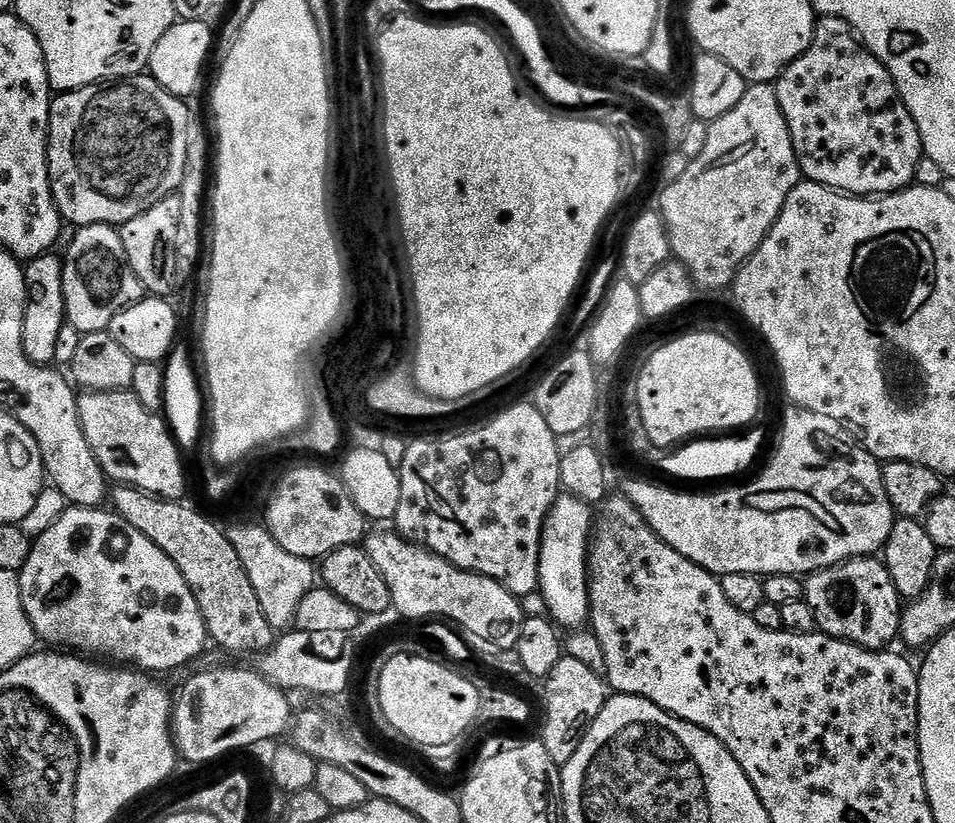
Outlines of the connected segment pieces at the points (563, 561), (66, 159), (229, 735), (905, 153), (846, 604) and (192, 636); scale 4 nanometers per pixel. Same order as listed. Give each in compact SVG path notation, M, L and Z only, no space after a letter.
M562 494L557 498L544 523L540 547L540 587L538 590L546 600L547 615L561 629L576 630L587 625L590 620L588 553L593 531L593 505L567 494Z
M151 74L130 76L61 92L53 99L48 123L48 177L56 208L72 226L119 226L146 214L150 206L179 190L188 165L192 116L181 97L167 92Z
M208 668L197 676L192 676L184 684L180 696L175 697L172 706L172 739L176 741L176 751L192 764L208 764L227 752L239 748L252 748L264 744L275 736L289 731L294 723L294 711L288 701L289 693L272 684L259 671L248 668Z
M820 16L816 26L816 37L812 40L812 45L780 75L775 81L776 93L778 94L778 106L782 106L782 114L786 114L786 122L790 130L790 138L794 142L794 154L800 163L800 175L805 180L812 180L816 184L821 184L827 188L833 188L835 192L842 192L850 196L866 196L875 198L878 196L888 196L892 192L900 192L904 188L913 187L918 170L918 162L924 157L924 143L918 134L918 126L906 110L906 102L898 94L898 86L886 70L886 66L874 53L864 47L863 43L855 35L854 29L842 18L837 16Z
M855 556L829 568L811 573L804 580L804 599L814 610L816 627L825 636L833 636L871 652L887 649L897 643L900 634L902 597L890 578L883 559Z
M69 506L46 530L46 534L35 537L30 550L30 558L26 558L26 566L22 566L18 573L20 582L20 593L22 594L22 606L26 610L26 618L32 623L32 629L35 630L37 637L44 640L45 645L59 646L64 650L75 650L80 654L92 654L88 652L97 652L97 657L108 658L104 656L113 656L116 662L123 662L125 665L133 666L147 672L166 672L186 665L188 662L196 659L208 644L208 635L205 630L205 620L202 618L201 611L198 608L197 599L194 598L193 591L189 584L182 577L182 572L178 570L174 562L167 558L166 554L154 545L150 538L146 538L141 531L135 530L128 522L117 515L115 511L107 510L103 507L98 508L77 508Z

